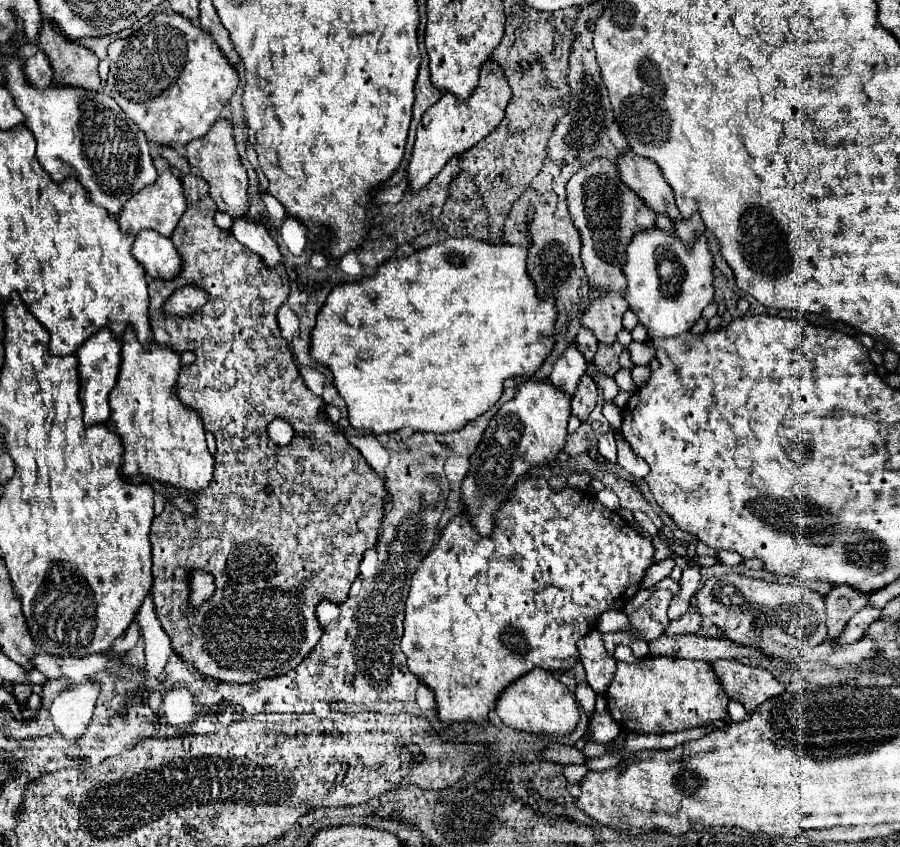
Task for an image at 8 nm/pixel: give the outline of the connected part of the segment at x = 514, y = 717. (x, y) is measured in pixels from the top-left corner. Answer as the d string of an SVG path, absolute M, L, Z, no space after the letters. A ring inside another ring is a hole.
M542 668L532 670L526 676L512 682L506 688L506 692L502 692L500 700L496 702L496 712L502 724L514 730L520 730L520 732L536 734L536 736L572 734L580 720L580 712L578 712L574 694L570 694L570 690L560 680L556 680L548 670L542 670Z

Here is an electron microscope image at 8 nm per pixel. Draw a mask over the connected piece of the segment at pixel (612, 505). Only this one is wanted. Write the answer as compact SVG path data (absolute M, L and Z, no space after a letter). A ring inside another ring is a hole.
M603 489L596 494L596 498L607 508L617 511L620 508L619 498L608 489Z

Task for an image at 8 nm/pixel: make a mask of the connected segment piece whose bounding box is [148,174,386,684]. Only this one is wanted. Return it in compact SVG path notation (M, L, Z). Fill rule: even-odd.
M190 174L182 178L182 186L184 186L184 196L186 196L186 214L182 216L176 232L172 234L172 242L178 248L178 252L182 254L184 260L184 270L178 278L174 280L152 280L148 284L148 292L150 292L150 326L152 326L152 334L154 340L163 345L167 345L174 351L182 353L190 350L196 354L194 364L190 366L182 366L178 380L176 380L176 390L174 394L178 396L178 400L188 408L188 410L196 410L204 422L204 430L212 432L216 442L218 442L218 452L214 456L216 460L216 470L214 470L214 480L208 488L208 492L204 492L204 496L200 496L200 500L190 500L190 504L196 508L196 514L184 514L180 512L170 500L164 506L164 512L154 518L152 522L152 530L150 530L150 542L152 542L152 574L154 574L154 586L152 586L152 600L154 600L154 608L156 608L156 616L164 628L164 632L168 634L168 638L172 640L172 650L184 660L190 662L194 668L198 668L200 672L204 672L206 676L218 678L222 682L232 682L232 684L248 684L248 682L256 682L256 680L264 680L264 678L276 678L282 676L290 670L294 670L318 644L320 636L324 634L322 626L316 620L316 606L322 600L330 600L334 604L342 604L348 598L348 590L352 586L352 582L356 580L356 576L360 574L358 566L366 554L366 550L376 546L378 540L378 528L384 516L384 506L386 506L386 488L384 488L384 480L368 466L368 462L364 460L364 456L348 442L348 438L344 436L344 432L332 424L330 420L324 418L324 400L320 396L316 396L312 390L308 390L308 386L304 384L298 366L292 358L292 350L288 346L288 342L282 338L278 322L276 322L276 312L282 306L282 302L286 302L288 298L288 276L282 264L278 264L276 268L266 268L262 258L258 254L254 254L252 250L248 250L246 246L242 246L232 232L222 230L214 224L212 216L216 212L216 204L212 202L212 198L208 196L208 184L204 184L204 178L198 174ZM184 286L196 286L200 290L204 290L208 294L208 302L188 314L188 316L176 316L176 314L166 314L164 312L164 302L168 300L168 296L172 296L178 288ZM274 418L284 418L292 428L294 428L294 440L288 446L278 446L274 444L268 434L266 434L266 426L274 420ZM188 568L204 568L206 572L212 572L216 578L216 596L212 596L212 600L204 606L200 606L200 610L192 612L188 608Z

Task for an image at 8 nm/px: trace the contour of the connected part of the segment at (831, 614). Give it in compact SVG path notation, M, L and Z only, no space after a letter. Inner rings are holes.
M834 586L826 596L828 640L834 642L844 632L848 620L868 606L868 596L848 586Z

